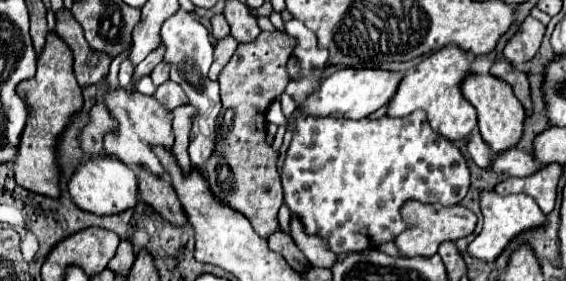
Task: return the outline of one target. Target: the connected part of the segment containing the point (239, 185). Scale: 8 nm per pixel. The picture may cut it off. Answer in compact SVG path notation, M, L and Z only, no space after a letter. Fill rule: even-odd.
M262 31L254 45L240 45L236 49L218 79L222 99L216 121L218 153L206 163L208 185L212 195L240 211L262 239L268 239L278 229L278 209L282 205L282 185L278 181L280 151L266 143L266 111L290 81L286 63L292 51L294 41L286 33Z

